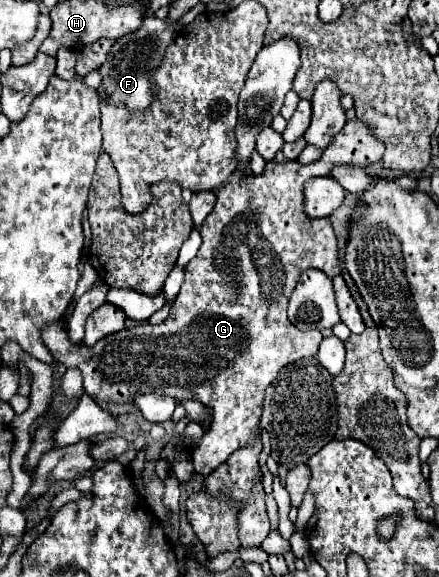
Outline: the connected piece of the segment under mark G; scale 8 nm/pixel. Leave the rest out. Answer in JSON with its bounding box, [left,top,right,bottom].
[42,120,382,474]

